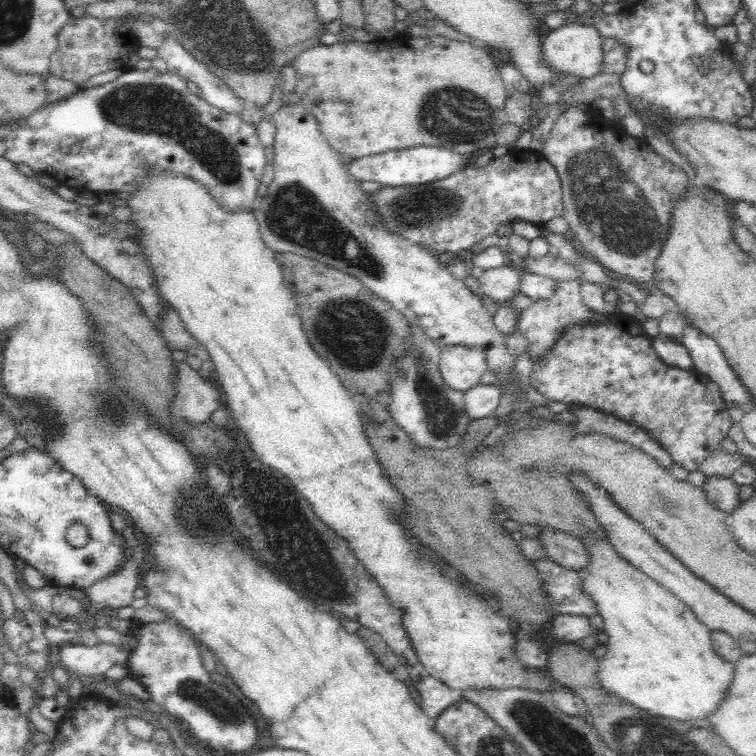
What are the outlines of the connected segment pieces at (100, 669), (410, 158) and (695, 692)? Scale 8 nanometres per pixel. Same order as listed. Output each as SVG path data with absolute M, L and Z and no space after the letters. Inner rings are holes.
M76 641L66 644L60 649L62 667L74 678L87 682L90 678L104 677L105 672L114 664L128 666L130 651L116 644L99 643L96 646L82 646Z
M416 145L413 148L382 152L382 154L354 159L345 168L359 182L372 180L387 186L416 185L434 182L434 180L442 180L452 173L463 169L467 164L463 157L456 152L451 152L444 148Z
M587 534L578 540L582 540L590 552L588 566L579 571L581 587L595 604L598 616L602 616L604 628L601 631L608 635L606 654L597 660L596 665L600 686L608 694L654 716L690 720L704 718L708 712L714 712L732 680L735 663L728 662L713 649L711 631L675 594L619 556L610 541L595 536L589 538Z

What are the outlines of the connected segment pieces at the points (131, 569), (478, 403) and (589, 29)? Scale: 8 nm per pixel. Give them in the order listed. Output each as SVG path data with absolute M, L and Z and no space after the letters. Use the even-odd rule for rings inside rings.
M128 548L126 553L127 564L119 572L83 589L91 598L92 605L104 604L119 609L132 604L135 599L134 590L141 584L138 578L139 569L132 559L133 551Z
M477 384L464 393L464 410L471 420L491 416L502 396L495 384Z
M566 23L556 30L547 31L543 41L543 54L546 61L558 71L559 74L571 74L579 80L591 78L600 73L604 67L603 38L594 26L584 24Z

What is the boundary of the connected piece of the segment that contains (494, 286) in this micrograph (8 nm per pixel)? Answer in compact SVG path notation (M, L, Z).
M504 265L485 270L476 281L482 293L502 304L519 293L521 273L519 267Z

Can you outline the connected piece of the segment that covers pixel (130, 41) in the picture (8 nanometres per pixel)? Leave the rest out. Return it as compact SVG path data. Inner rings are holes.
M87 15L77 18L72 16L71 20L60 30L57 42L58 47L50 58L49 75L71 81L75 85L77 83L80 85L92 76L102 74L110 69L126 69L131 49L134 46L140 48L139 41L130 30L130 25L123 22L119 17L102 20L102 18Z

